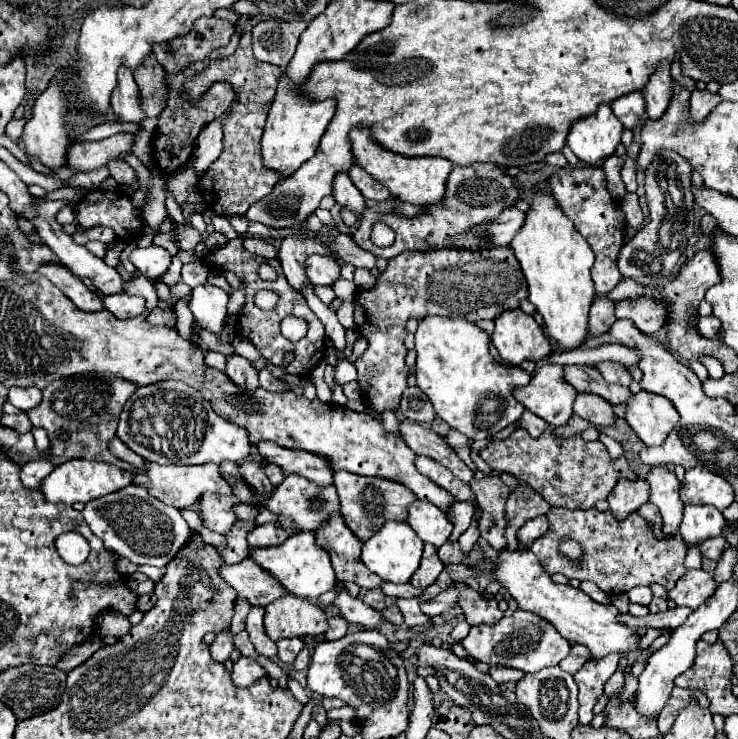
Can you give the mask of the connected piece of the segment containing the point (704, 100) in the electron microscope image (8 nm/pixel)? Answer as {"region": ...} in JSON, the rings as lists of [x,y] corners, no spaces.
{"region":[[[694,90],[690,98],[690,114],[694,122],[702,122],[718,104],[722,98],[718,94],[710,94],[708,90]]]}

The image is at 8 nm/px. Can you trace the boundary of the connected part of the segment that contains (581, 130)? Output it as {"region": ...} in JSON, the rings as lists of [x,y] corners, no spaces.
{"region":[[[598,106],[598,110],[586,118],[578,118],[566,138],[572,152],[586,164],[598,164],[614,154],[622,136],[622,122],[614,116],[610,106]]]}

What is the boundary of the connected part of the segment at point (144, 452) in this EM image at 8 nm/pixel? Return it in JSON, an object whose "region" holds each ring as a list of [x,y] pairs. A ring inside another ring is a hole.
{"region":[[[162,380],[138,388],[124,404],[116,436],[132,452],[158,464],[244,462],[252,448],[244,428],[218,416],[198,390],[180,380]]]}

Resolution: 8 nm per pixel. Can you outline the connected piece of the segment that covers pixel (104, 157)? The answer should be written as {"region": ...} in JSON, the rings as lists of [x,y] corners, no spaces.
{"region":[[[114,134],[98,142],[78,142],[66,152],[66,166],[76,172],[90,172],[104,166],[120,152],[130,152],[132,134]]]}

